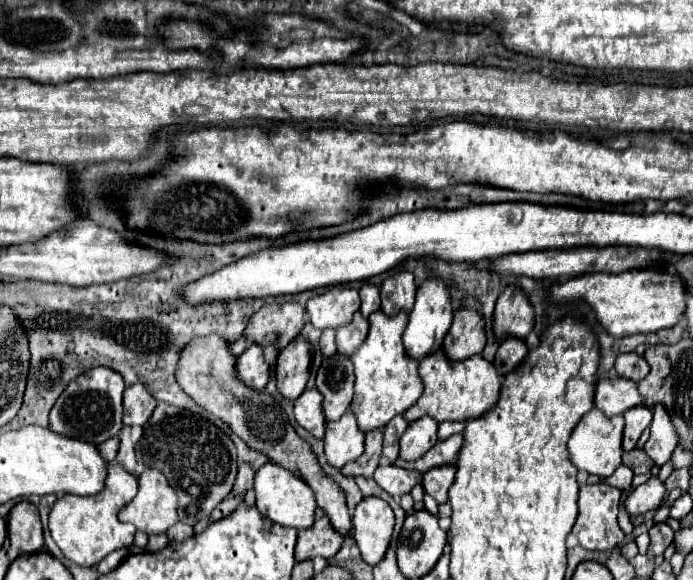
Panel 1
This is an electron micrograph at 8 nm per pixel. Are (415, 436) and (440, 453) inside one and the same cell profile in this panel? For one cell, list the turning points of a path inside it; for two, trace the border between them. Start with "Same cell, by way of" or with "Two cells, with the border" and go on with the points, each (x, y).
Two cells, with the border (399, 458), (407, 462), (417, 461), (432, 449), (439, 440)

